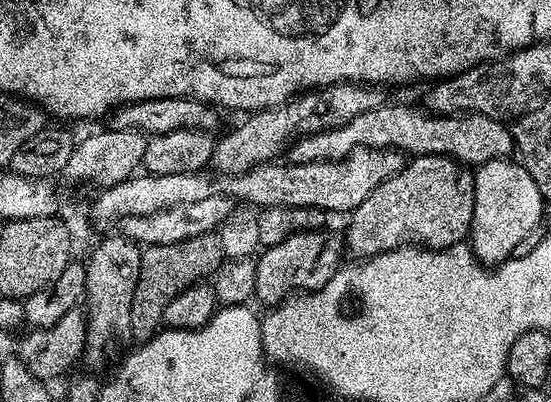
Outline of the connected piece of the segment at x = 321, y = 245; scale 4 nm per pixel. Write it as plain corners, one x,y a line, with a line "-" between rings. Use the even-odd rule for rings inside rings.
325,230
300,232
275,246
264,249
256,257
253,296
264,306
276,306
294,294
317,292
337,273
337,244

